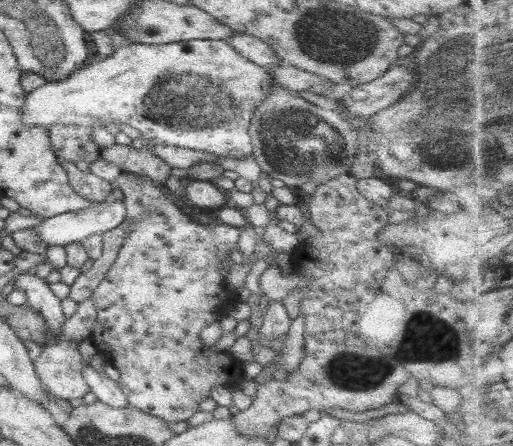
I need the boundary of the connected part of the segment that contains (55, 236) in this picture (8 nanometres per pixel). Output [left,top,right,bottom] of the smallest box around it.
[33,196,126,247]

